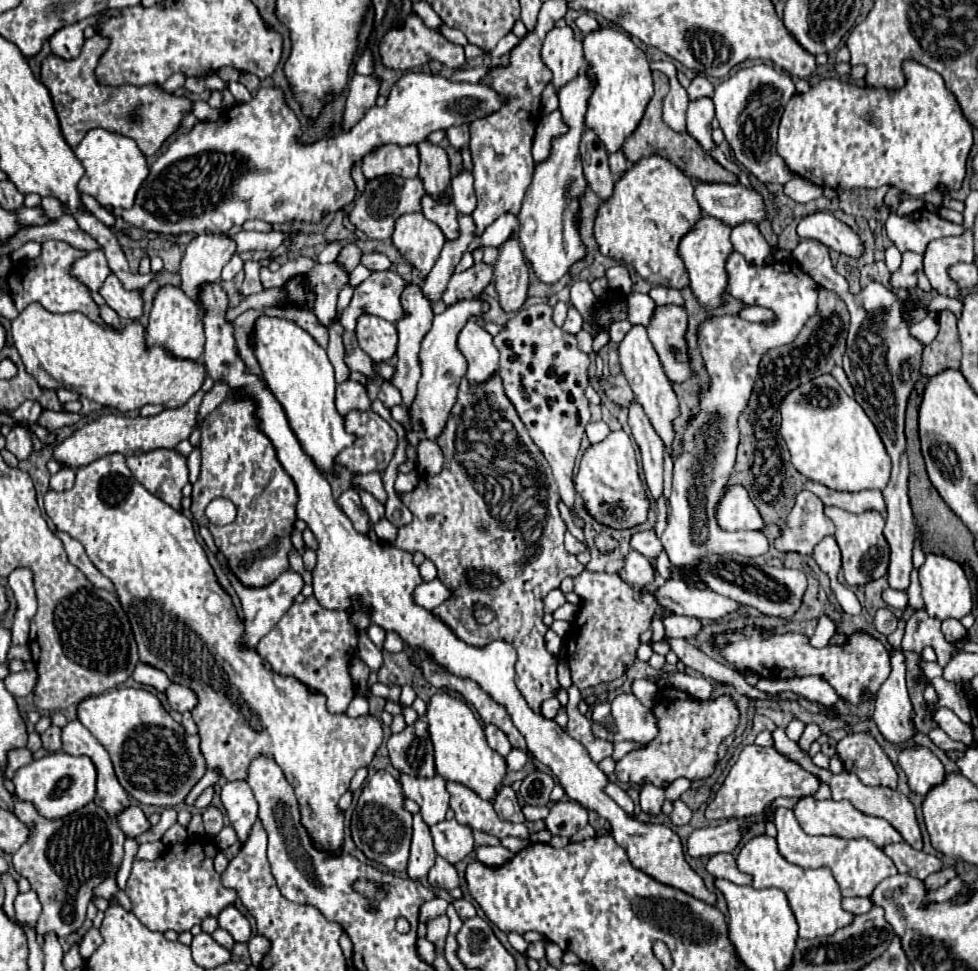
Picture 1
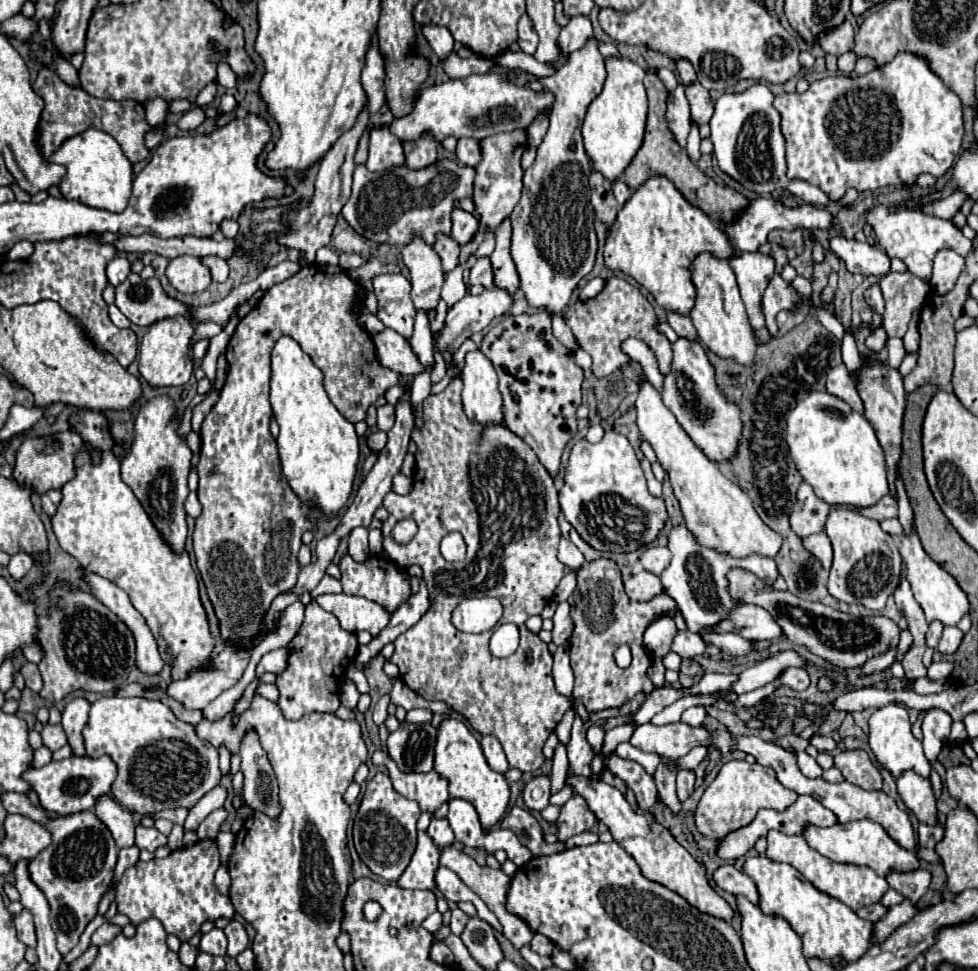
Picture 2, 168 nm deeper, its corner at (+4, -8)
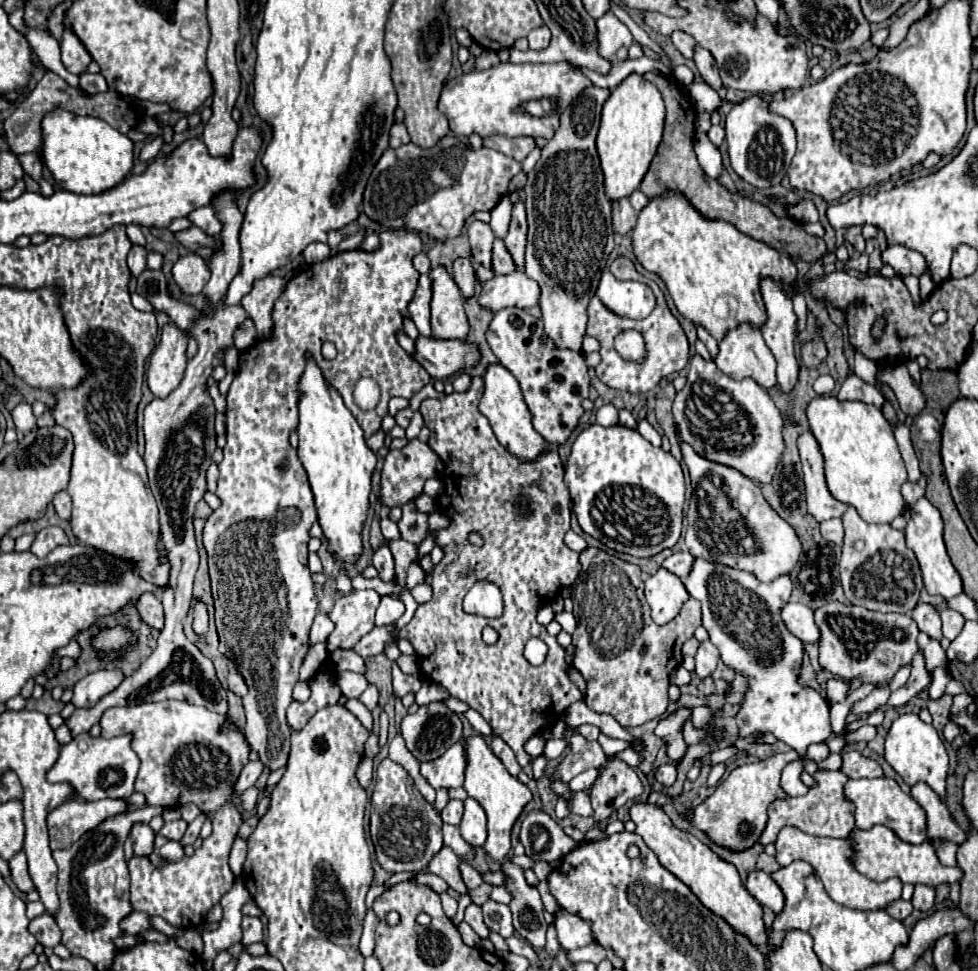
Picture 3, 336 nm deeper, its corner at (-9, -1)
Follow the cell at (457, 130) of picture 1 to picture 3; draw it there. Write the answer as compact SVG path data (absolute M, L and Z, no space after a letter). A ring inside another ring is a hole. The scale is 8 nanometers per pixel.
M493 135L493 137L485 137L483 139L485 147L497 149L507 157L513 157L517 161L523 161L533 149L535 149L535 139L531 137L503 137L503 135Z

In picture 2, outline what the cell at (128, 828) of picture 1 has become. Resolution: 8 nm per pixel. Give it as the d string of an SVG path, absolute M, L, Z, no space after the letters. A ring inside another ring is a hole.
M142 824L136 826L136 846L144 848L148 852L156 852L156 848L166 846L166 836L160 834L156 828L146 828Z

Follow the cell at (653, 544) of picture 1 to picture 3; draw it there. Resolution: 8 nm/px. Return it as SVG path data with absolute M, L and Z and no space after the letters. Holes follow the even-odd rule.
M685 551L685 553L673 553L671 557L667 557L667 559L665 559L663 567L665 567L667 571L675 573L677 577L685 579L685 577L689 575L691 567L693 567L693 557L691 557L691 553L689 553L689 551Z

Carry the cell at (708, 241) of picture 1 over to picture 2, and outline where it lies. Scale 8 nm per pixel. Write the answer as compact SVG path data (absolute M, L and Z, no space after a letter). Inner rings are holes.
M702 252L698 254L698 258L690 262L690 274L696 286L696 302L694 308L690 310L690 318L698 332L698 340L718 356L734 358L740 364L752 364L756 348L752 326L748 322L748 314L736 284L736 276L728 260L718 258L710 252Z

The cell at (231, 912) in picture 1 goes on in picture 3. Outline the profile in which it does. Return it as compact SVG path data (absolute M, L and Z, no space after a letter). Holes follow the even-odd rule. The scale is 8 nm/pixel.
M243 917L243 945L251 945L251 943L259 943L263 941L263 923L259 917Z

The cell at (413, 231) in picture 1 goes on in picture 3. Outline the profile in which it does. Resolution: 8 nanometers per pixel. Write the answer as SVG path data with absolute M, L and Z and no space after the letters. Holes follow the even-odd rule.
M437 267L429 273L433 279L431 301L431 325L435 339L465 339L469 333L469 321L463 309L463 295L445 267Z

